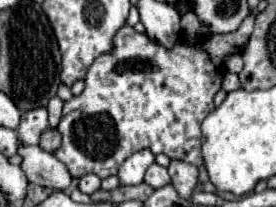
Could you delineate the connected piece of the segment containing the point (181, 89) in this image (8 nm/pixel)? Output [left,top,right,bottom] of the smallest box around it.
[54,16,254,178]

